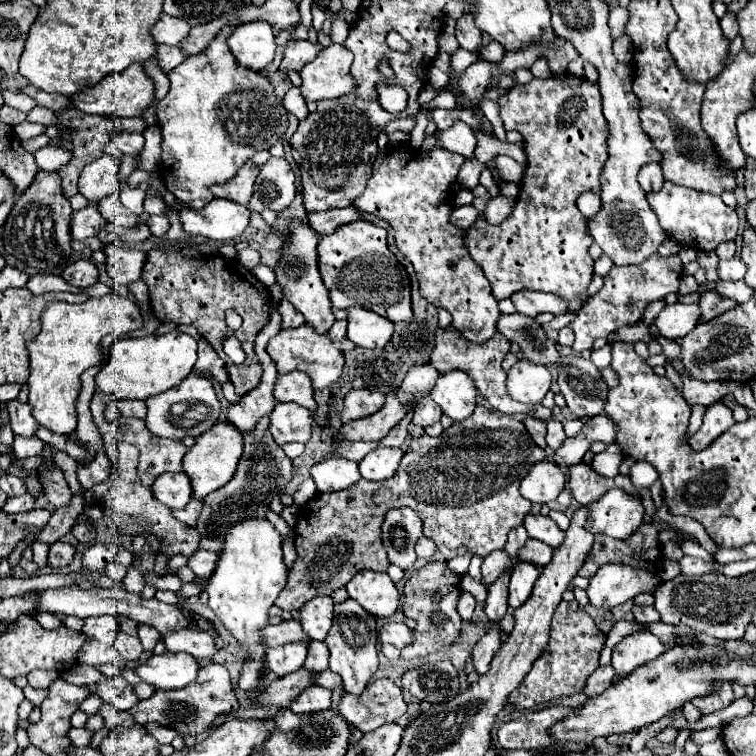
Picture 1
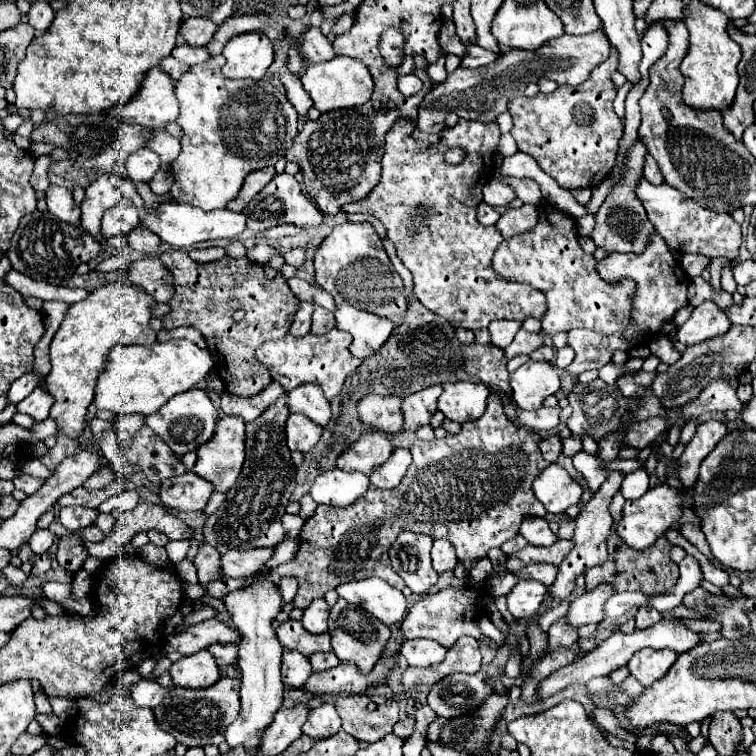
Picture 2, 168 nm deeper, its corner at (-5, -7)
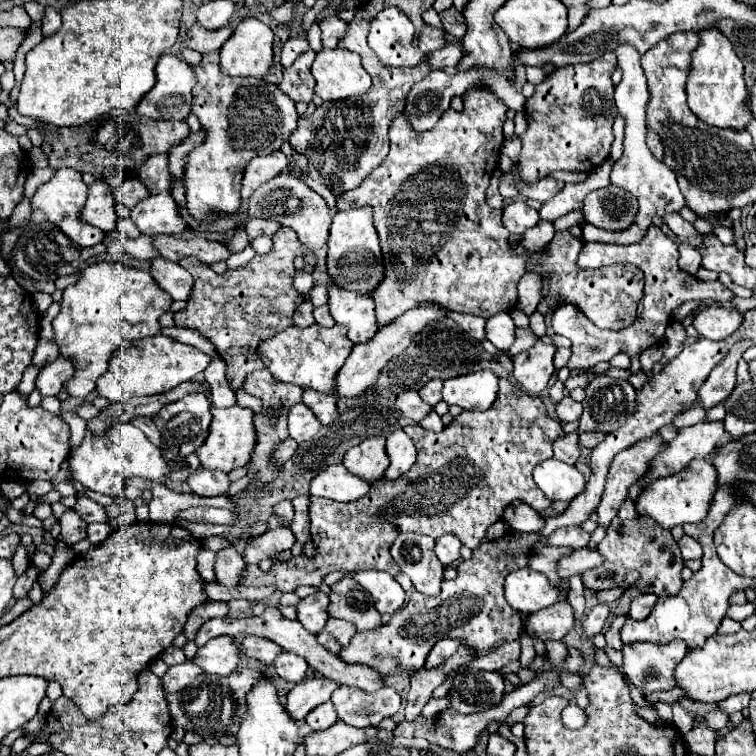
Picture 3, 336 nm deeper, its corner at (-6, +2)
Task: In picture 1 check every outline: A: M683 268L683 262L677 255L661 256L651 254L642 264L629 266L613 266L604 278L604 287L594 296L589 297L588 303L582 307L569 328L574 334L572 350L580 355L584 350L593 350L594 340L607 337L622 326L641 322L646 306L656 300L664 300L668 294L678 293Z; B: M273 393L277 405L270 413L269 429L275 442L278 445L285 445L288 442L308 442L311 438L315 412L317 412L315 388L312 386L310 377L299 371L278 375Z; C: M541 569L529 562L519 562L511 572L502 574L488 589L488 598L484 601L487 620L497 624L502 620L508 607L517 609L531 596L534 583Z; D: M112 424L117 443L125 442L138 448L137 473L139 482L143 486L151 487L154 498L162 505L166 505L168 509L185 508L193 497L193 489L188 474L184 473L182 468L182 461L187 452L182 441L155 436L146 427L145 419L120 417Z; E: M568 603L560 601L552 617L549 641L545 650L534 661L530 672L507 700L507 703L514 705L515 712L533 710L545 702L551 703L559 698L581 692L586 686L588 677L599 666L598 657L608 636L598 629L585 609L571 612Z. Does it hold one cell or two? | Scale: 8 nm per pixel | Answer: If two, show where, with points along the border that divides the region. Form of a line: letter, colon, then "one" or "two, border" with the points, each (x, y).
A: one
B: two, border (277, 403), (294, 402), (314, 413)
C: two, border (510, 572), (507, 583), (508, 606)
D: two, border (182, 471), (165, 471), (151, 486)
E: one

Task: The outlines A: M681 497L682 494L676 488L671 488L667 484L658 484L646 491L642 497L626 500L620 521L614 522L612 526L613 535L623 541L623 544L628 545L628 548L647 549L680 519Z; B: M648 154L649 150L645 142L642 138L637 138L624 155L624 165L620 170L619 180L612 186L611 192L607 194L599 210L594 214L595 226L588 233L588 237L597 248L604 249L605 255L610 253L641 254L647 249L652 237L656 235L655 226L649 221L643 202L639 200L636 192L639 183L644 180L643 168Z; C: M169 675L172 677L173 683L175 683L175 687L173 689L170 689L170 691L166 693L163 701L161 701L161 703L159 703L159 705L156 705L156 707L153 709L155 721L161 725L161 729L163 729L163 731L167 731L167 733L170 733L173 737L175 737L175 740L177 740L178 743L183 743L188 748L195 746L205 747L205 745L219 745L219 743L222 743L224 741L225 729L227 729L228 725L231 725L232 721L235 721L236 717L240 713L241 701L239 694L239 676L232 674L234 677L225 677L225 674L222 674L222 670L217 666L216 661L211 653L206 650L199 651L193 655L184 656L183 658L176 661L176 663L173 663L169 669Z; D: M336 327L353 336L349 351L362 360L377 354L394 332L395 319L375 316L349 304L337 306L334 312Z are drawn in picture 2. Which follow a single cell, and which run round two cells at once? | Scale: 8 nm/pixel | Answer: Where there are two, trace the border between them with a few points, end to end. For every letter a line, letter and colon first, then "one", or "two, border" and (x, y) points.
A: one
B: one
C: two, border (222, 674), (216, 681), (204, 688), (175, 686)
D: one

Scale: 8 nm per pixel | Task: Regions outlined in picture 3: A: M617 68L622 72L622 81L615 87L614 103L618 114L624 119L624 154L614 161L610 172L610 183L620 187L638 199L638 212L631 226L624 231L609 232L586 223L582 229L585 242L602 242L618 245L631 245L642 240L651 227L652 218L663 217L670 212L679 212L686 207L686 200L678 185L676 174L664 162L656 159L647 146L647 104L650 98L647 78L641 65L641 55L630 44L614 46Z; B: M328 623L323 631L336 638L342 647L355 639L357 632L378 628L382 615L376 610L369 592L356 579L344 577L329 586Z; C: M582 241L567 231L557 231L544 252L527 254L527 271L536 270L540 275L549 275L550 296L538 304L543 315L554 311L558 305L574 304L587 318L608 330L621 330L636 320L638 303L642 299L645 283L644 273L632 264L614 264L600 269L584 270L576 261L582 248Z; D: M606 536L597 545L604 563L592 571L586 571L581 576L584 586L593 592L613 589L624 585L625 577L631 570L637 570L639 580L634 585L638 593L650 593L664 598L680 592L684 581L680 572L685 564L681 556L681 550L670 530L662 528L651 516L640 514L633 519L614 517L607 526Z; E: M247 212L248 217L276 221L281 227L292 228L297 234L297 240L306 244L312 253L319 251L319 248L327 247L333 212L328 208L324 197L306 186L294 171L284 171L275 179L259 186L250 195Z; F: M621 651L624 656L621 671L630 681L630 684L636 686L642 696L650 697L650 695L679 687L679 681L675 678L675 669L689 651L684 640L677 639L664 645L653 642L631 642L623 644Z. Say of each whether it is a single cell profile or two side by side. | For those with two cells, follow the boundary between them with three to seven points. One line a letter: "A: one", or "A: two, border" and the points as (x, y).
A: one
B: two, border (329, 617), (350, 620), (357, 631)
C: one
D: one
E: one
F: one

